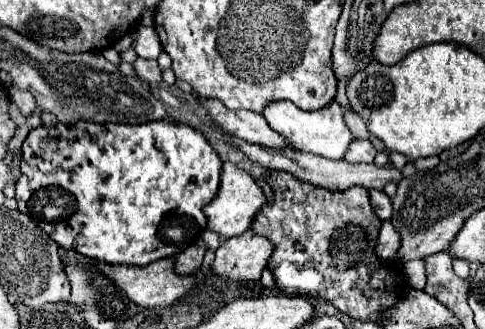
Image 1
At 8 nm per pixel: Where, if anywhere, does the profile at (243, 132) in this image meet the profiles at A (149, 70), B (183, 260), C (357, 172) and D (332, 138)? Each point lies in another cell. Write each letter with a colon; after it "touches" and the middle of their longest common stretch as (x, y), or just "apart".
A: apart
B: apart
C: touches (257, 144)
D: touches (276, 131)

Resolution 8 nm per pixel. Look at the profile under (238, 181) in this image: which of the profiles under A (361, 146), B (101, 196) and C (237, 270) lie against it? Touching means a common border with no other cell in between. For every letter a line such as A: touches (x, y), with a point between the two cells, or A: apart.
A: apart
B: touches (213, 197)
C: touches (239, 234)

